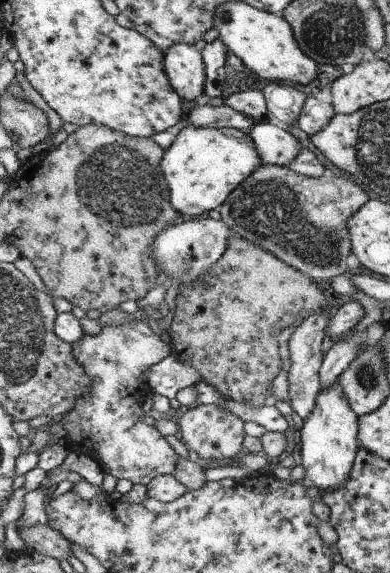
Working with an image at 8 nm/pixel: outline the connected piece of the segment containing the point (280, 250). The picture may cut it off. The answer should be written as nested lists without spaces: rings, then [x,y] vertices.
[[[264,165],[256,167],[255,170],[248,176],[234,191],[226,198],[226,201],[219,207],[220,214],[222,215],[222,221],[227,225],[231,235],[238,234],[240,238],[247,242],[253,243],[255,246],[262,248],[264,251],[276,256],[282,263],[287,266],[292,266],[296,270],[304,272],[308,278],[316,282],[329,281],[331,277],[338,276],[339,274],[348,273],[348,264],[346,259],[351,254],[351,243],[349,235],[346,232],[346,222],[360,209],[369,202],[369,197],[366,192],[362,190],[357,183],[352,182],[350,178],[344,178],[344,176],[335,176],[329,170],[325,170],[325,174],[320,177],[308,177],[305,175],[297,174],[290,168],[282,167],[279,165]]]

